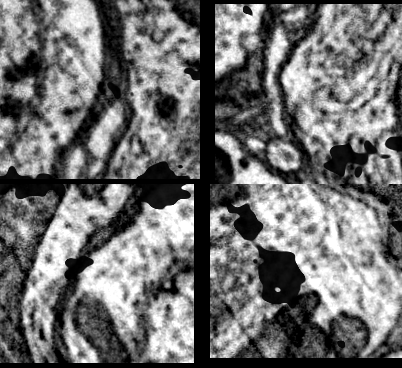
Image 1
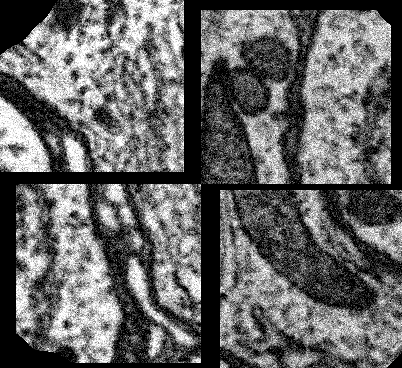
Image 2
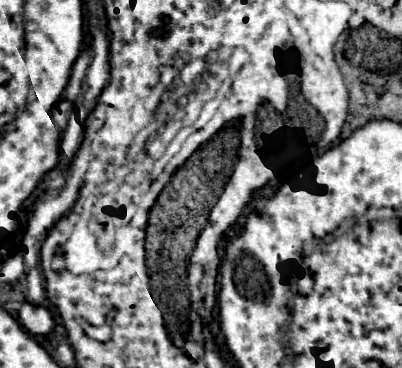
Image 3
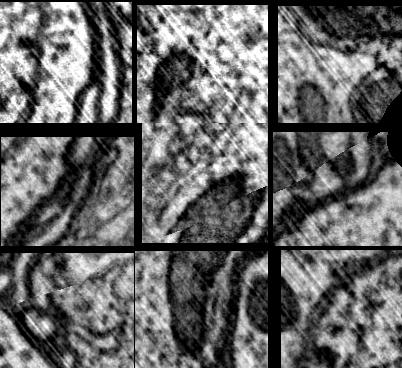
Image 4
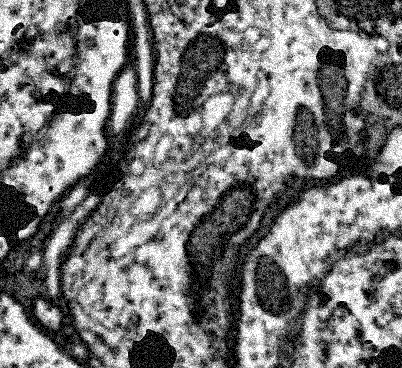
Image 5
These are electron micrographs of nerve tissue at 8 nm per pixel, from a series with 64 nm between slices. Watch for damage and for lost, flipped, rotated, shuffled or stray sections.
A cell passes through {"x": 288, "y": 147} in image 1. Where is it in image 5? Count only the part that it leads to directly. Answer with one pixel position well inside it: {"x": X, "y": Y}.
{"x": 49, "y": 316}

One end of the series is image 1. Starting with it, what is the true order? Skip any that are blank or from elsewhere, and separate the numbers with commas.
1, 2, 3, 4, 5

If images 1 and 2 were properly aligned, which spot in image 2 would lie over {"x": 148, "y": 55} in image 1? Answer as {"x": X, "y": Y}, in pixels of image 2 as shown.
{"x": 56, "y": 88}

